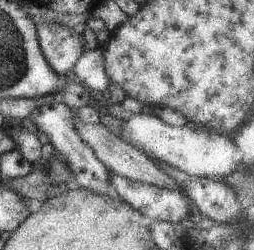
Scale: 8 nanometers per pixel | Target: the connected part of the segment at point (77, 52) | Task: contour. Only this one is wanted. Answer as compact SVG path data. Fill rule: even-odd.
M48 23L36 25L37 40L46 63L56 75L70 76L72 65L84 53L83 37L79 29Z

